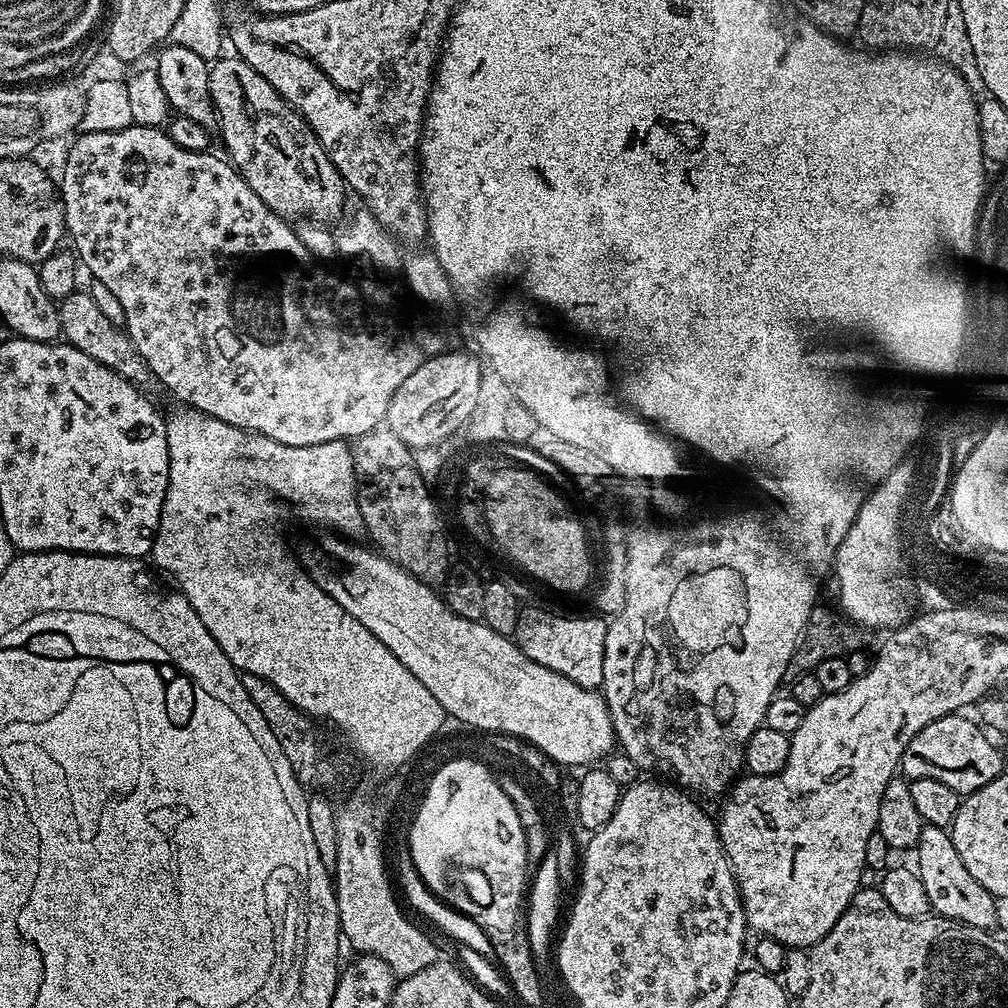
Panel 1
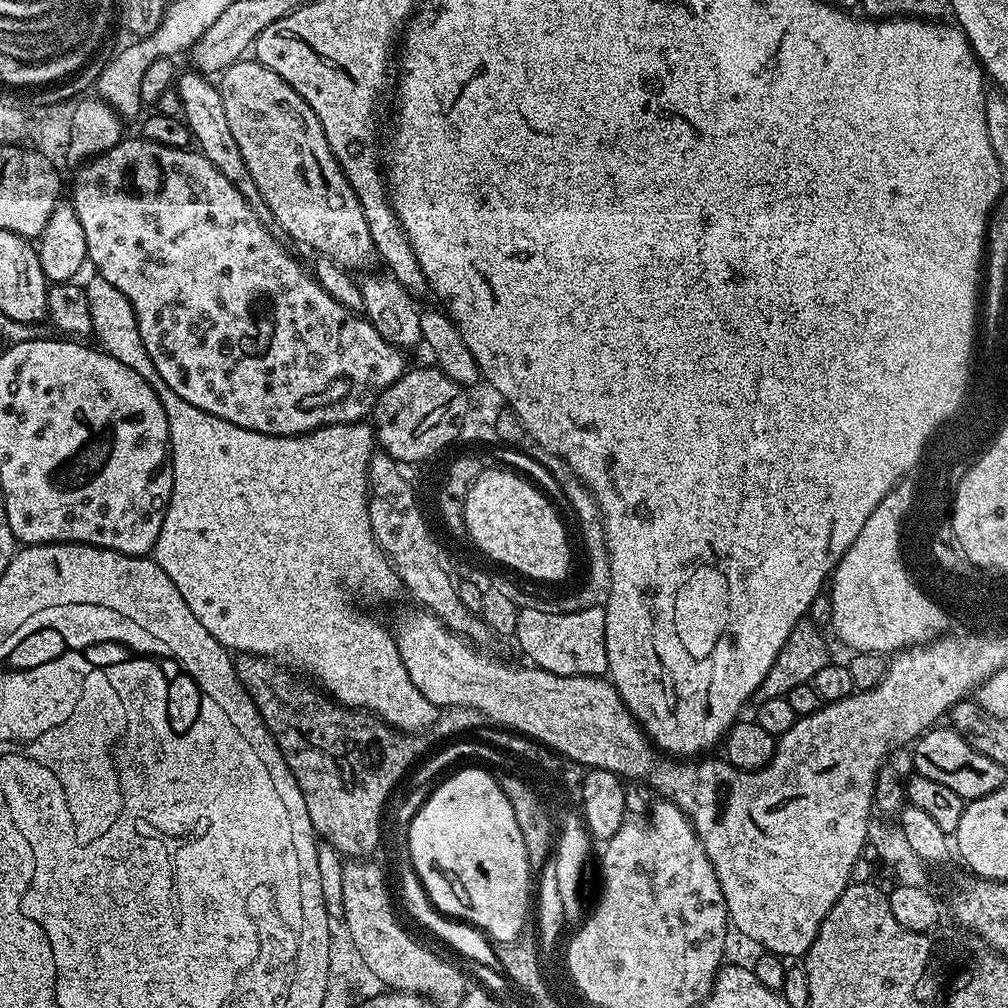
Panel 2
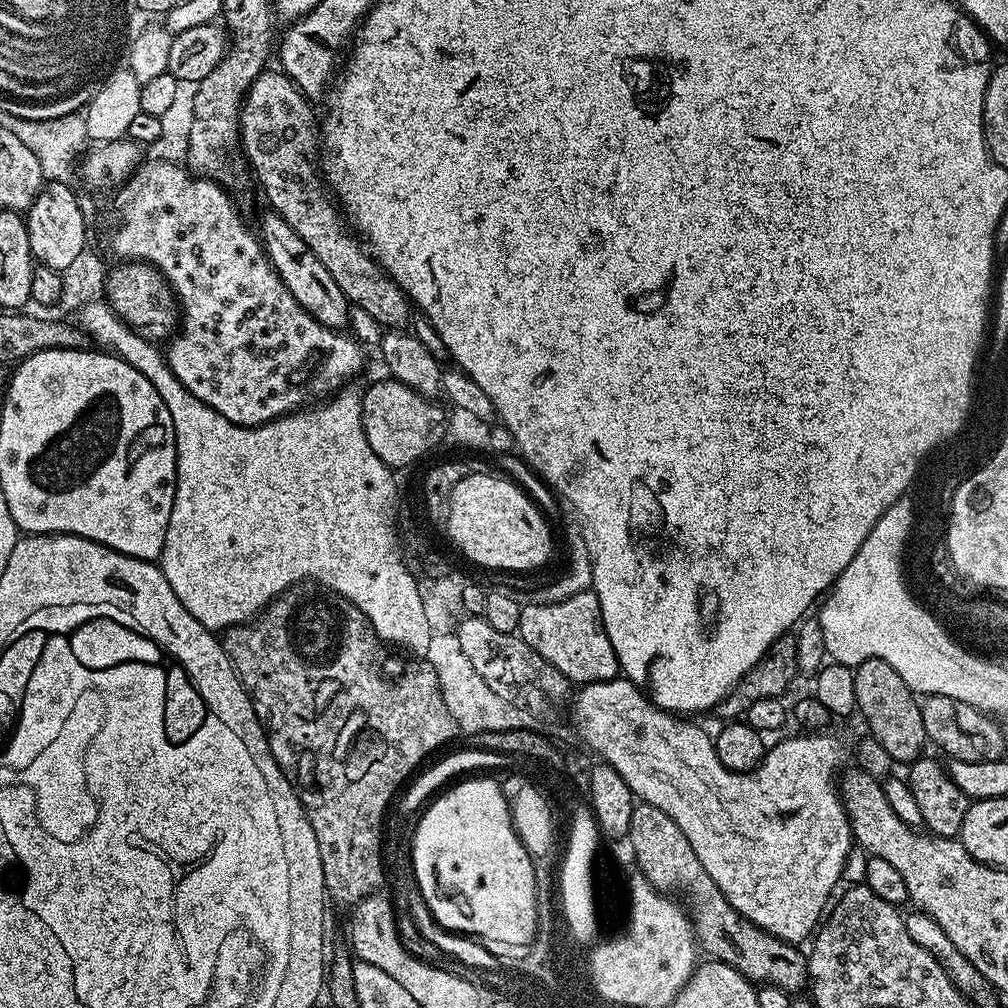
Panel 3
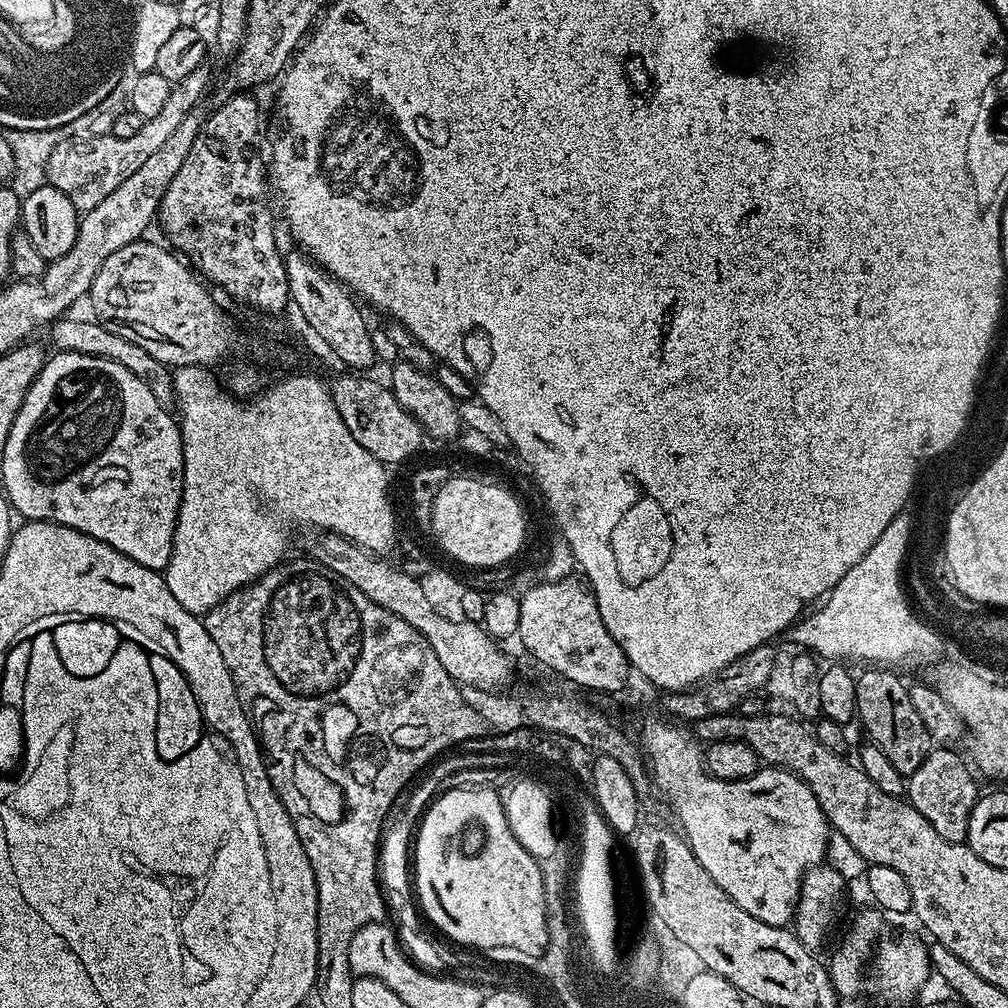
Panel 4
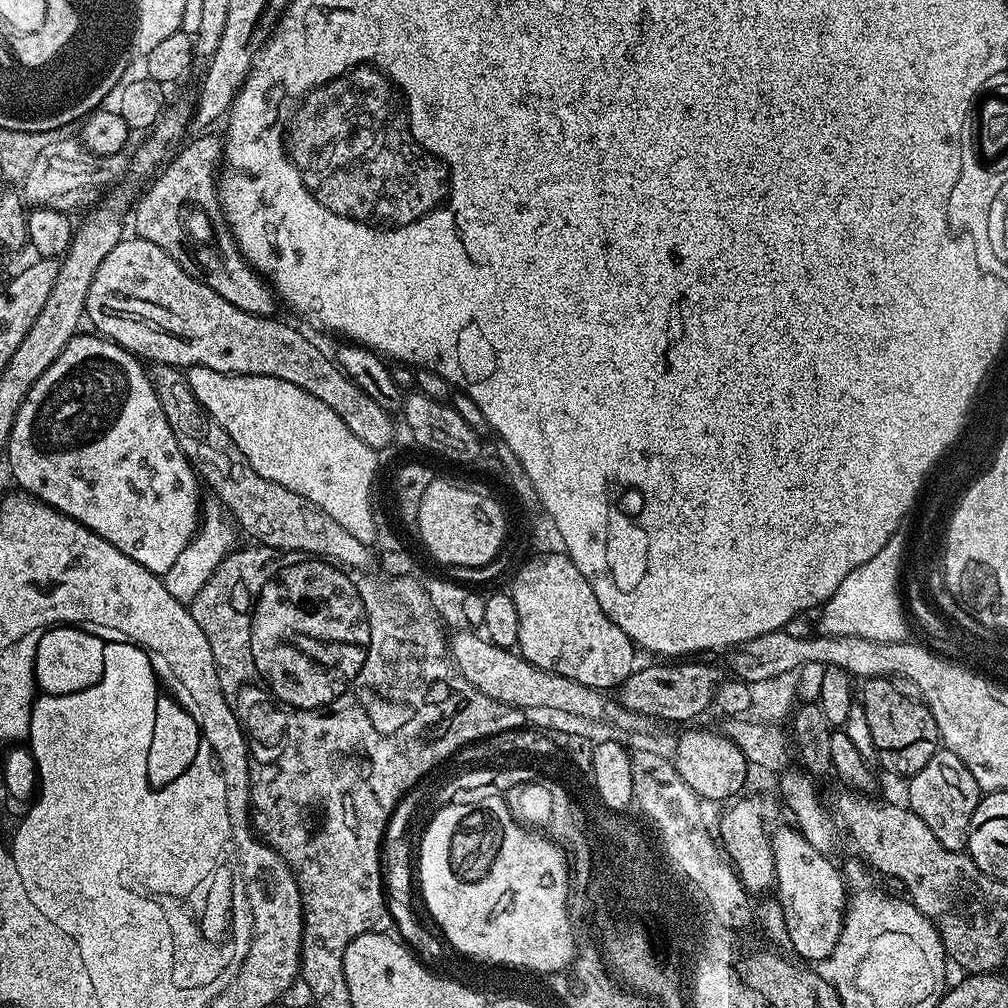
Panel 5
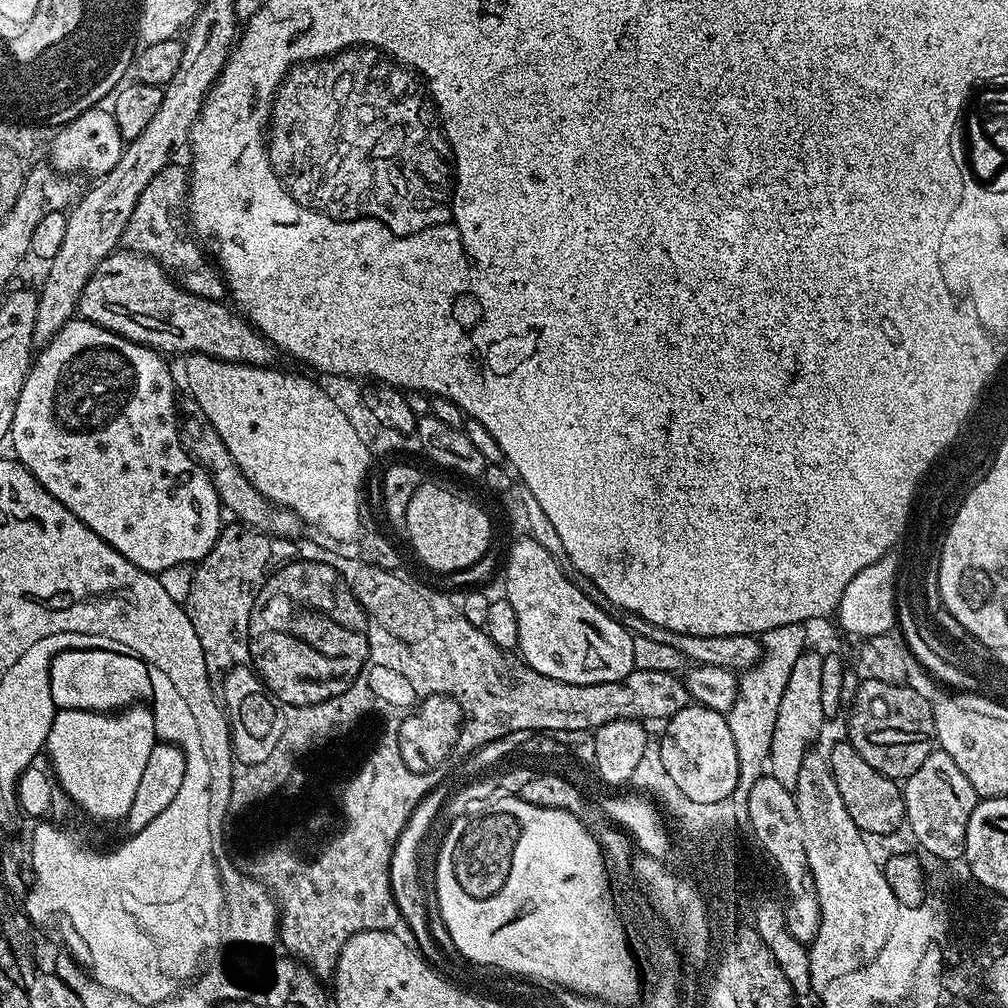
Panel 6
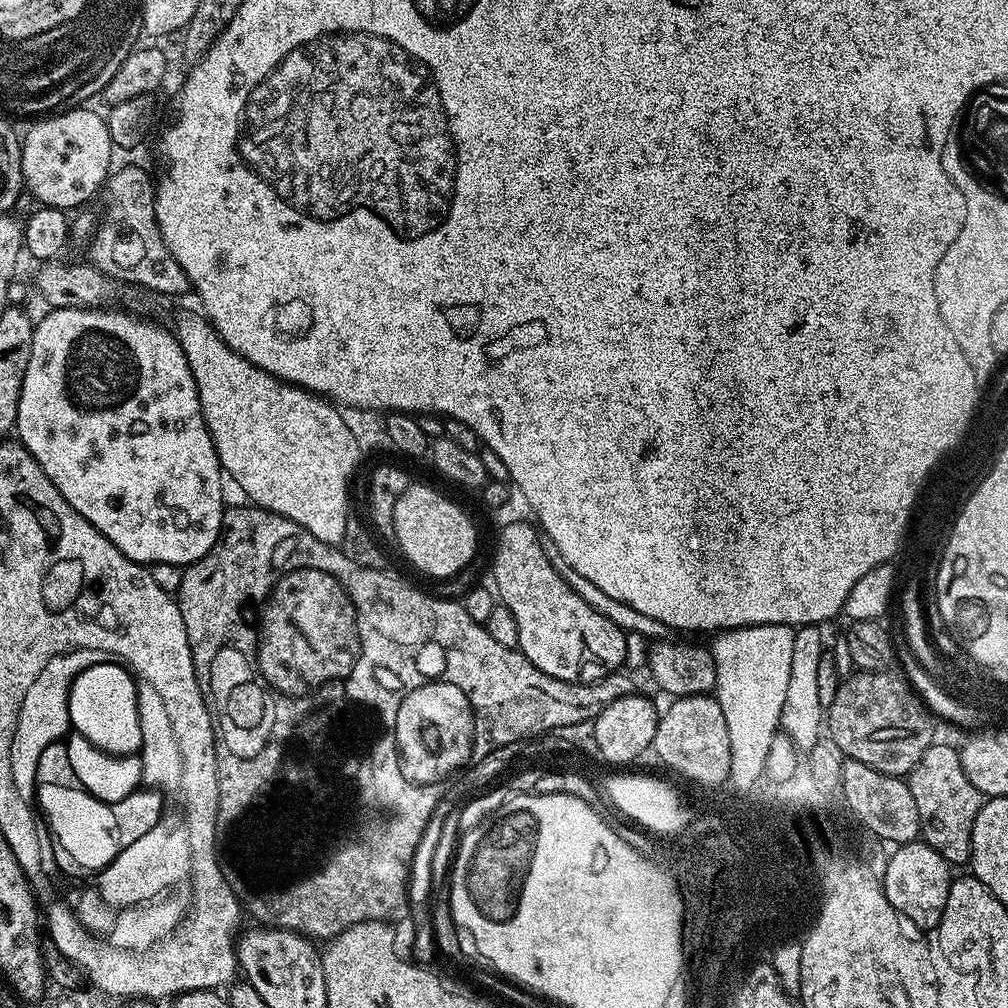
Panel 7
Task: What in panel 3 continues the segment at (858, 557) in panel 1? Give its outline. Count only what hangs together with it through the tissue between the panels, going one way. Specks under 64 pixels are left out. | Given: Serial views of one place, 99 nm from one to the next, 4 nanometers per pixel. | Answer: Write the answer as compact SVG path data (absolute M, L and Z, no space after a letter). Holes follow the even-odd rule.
M894 502L874 522L874 530L866 534L866 542L862 542L858 554L850 558L850 566L842 570L832 585L826 604L818 608L824 651L835 663L850 669L870 658L882 658L882 662L897 670L914 694L952 698L952 692L944 692L944 688L956 688L956 664L952 664L952 656L967 647L955 641L924 604L919 607L913 604L901 588L897 552L908 524L908 504Z

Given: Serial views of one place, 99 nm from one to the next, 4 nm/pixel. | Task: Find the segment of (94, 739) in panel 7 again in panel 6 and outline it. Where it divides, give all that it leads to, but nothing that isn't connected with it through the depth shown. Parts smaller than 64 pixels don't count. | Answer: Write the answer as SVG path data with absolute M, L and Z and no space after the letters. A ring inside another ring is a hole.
M88 636L88 644L64 644L64 648L56 648L52 656L48 656L48 688L56 684L56 660L60 656L68 656L68 652L84 652L84 656L92 656L96 652L96 660L85 660L85 664L100 664L104 656L100 652L112 652L112 656L128 656L128 660L136 660L132 668L136 668L136 684L128 684L128 688L136 688L132 692L132 704L124 704L124 708L76 708L74 704L55 705L54 718L60 720L64 712L88 712L88 716L108 716L108 720L120 720L120 716L128 716L128 712L148 712L152 716L152 728L160 728L172 744L168 744L168 772L164 772L164 780L168 780L168 796L180 796L180 784L184 784L184 776L188 776L188 768L192 768L192 756L202 756L201 748L204 747L204 736L196 732L196 724L192 724L192 716L188 716L188 708L180 704L180 696L172 692L172 684L156 672L156 660L148 660L145 653L136 652L135 649L128 648L126 644L116 644L116 640L104 641L104 636ZM140 668L144 668L144 684L140 684Z

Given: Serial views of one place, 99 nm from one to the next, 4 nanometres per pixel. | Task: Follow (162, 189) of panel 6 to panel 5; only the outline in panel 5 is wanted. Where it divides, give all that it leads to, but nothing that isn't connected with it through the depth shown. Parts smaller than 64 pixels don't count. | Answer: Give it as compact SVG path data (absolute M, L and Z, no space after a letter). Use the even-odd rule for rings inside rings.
M200 134L197 140L189 139L176 152L163 170L151 181L152 186L145 192L144 197L139 197L135 203L134 213L136 212L136 232L135 235L146 242L154 242L154 246L162 246L162 250L166 250L166 254L170 254L170 258L174 258L174 262L178 262L178 266L182 266L182 270L186 270L186 274L190 274L190 278L194 278L198 282L202 282L202 286L210 286L210 290L214 290L214 294L222 294L222 298L226 298L226 302L234 302L234 306L238 306L238 310L246 310L255 316L271 316L275 317L276 304L278 305L278 297L271 284L260 275L256 269L248 265L248 259L240 252L236 239L232 236L232 231L228 228L227 222L224 221L224 212L220 208L220 189L218 187L218 173L220 165L224 159L224 142L219 135L208 136L212 134Z

